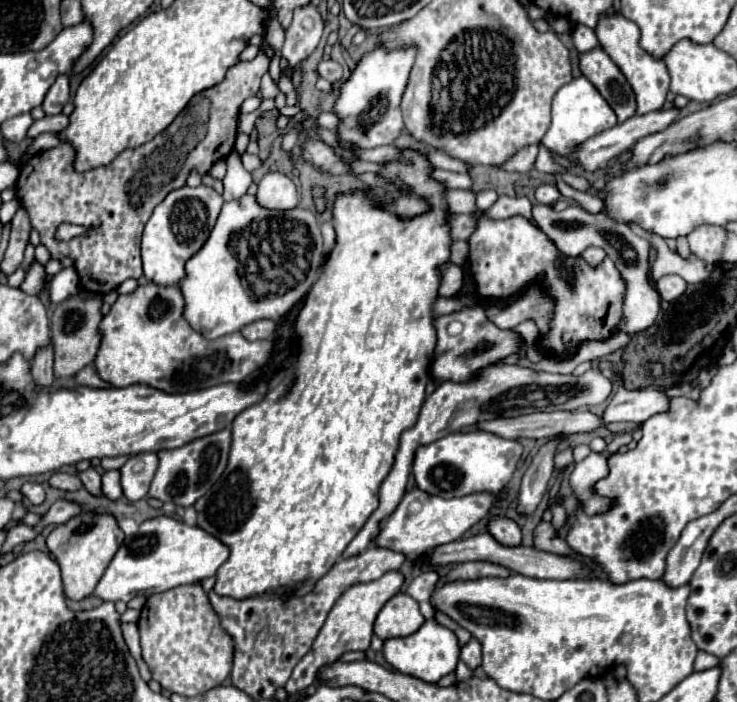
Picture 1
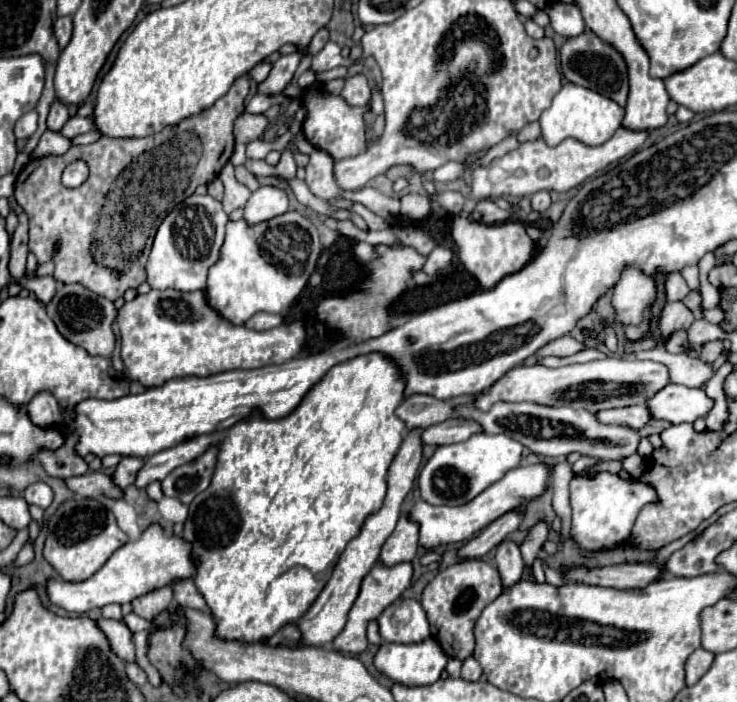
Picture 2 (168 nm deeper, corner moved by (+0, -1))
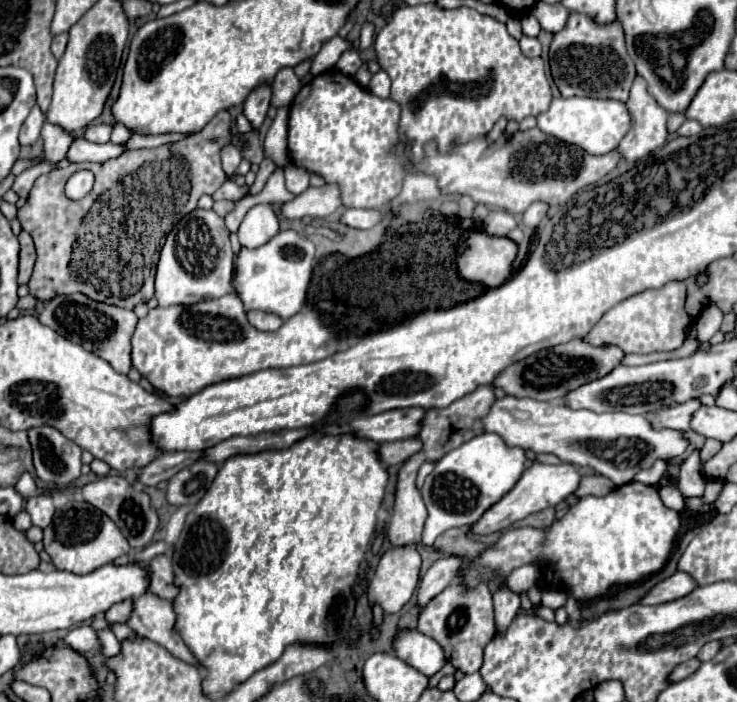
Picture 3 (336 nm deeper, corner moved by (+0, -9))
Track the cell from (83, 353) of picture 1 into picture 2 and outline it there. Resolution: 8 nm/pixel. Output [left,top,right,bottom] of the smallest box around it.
[46,283,116,357]

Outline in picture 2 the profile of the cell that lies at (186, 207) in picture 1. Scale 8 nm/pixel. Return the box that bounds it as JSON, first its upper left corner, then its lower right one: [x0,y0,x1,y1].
[146,195,228,291]

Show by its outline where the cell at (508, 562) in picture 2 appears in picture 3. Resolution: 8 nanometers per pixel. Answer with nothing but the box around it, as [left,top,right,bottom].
[494,587,520,633]

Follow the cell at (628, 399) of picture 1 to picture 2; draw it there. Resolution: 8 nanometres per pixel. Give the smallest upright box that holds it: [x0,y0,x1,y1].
[646,383,712,423]

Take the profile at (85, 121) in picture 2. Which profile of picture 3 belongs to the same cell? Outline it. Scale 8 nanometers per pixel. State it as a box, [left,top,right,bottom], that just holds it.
[84,123,112,143]

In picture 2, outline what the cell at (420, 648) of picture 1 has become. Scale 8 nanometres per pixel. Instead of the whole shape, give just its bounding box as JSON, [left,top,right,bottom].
[374,637,448,685]

